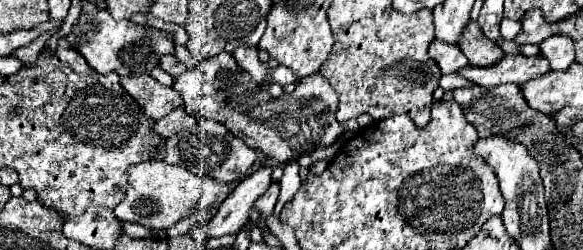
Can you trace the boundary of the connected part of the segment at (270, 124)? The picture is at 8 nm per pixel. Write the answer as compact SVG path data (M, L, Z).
M220 52L194 68L188 68L174 80L174 90L184 98L184 110L196 118L210 118L224 124L236 138L242 138L252 148L278 164L288 164L300 156L312 154L314 148L332 146L344 132L356 130L356 122L338 122L338 96L320 74L308 76L296 84L292 94L272 98L266 88L260 88L242 72L232 54Z

